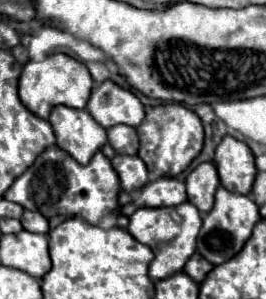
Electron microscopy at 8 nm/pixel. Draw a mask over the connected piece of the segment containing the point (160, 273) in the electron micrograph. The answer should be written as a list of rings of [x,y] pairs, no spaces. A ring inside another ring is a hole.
[[[189,201],[177,205],[177,207],[159,207],[159,209],[137,209],[131,217],[129,217],[129,227],[127,231],[143,245],[151,247],[151,251],[155,253],[155,259],[149,265],[149,277],[153,281],[161,281],[169,275],[175,275],[183,269],[183,265],[187,263],[187,259],[195,253],[195,239],[197,233],[201,229],[201,213],[197,211],[195,205],[191,205]],[[177,215],[181,217],[181,221],[177,221]]]

